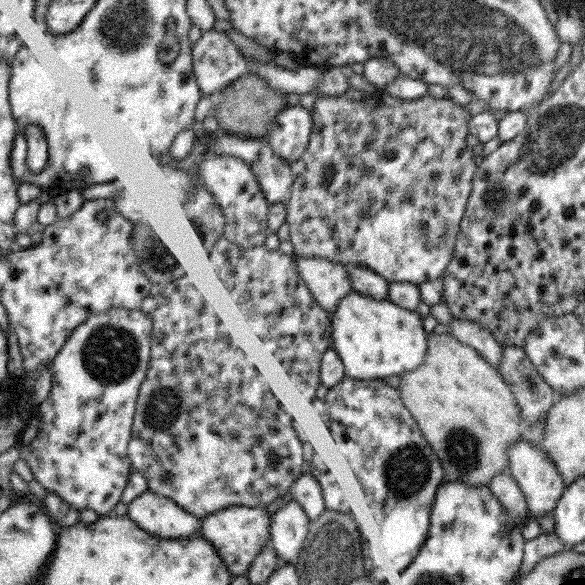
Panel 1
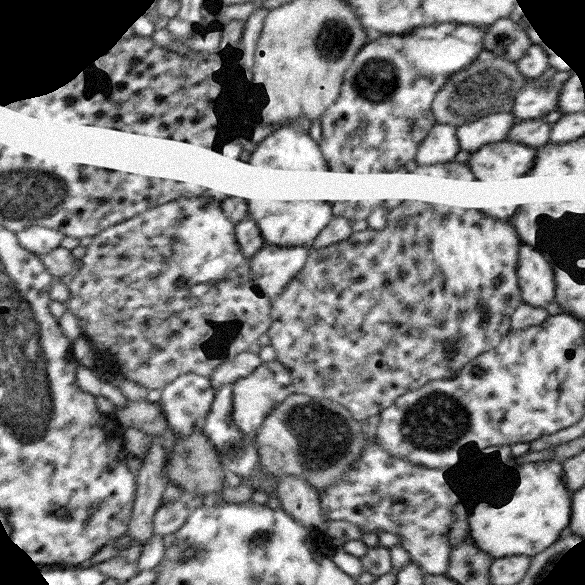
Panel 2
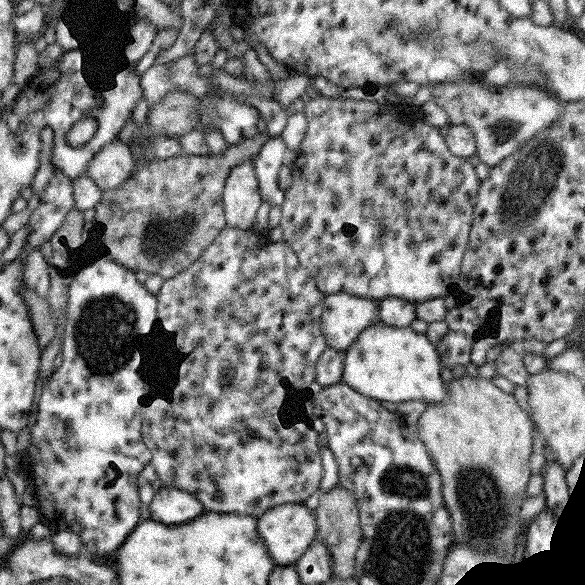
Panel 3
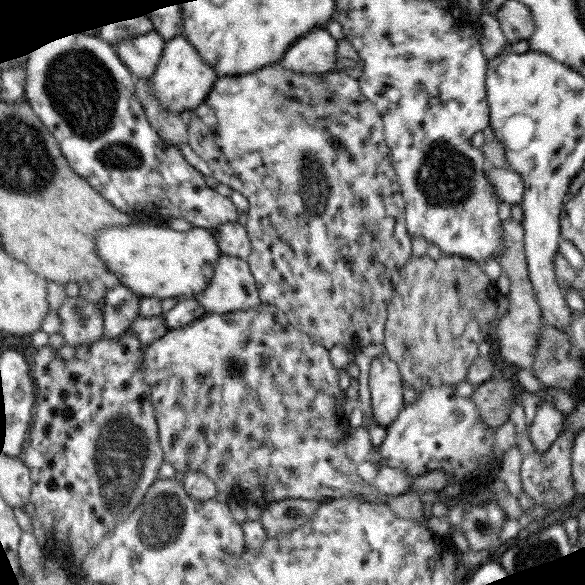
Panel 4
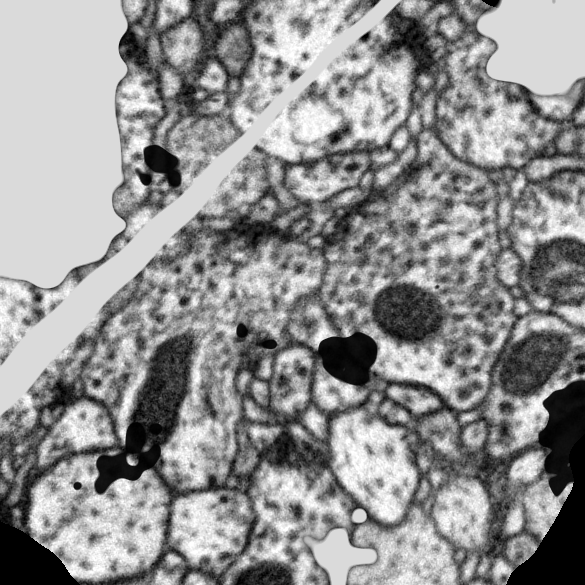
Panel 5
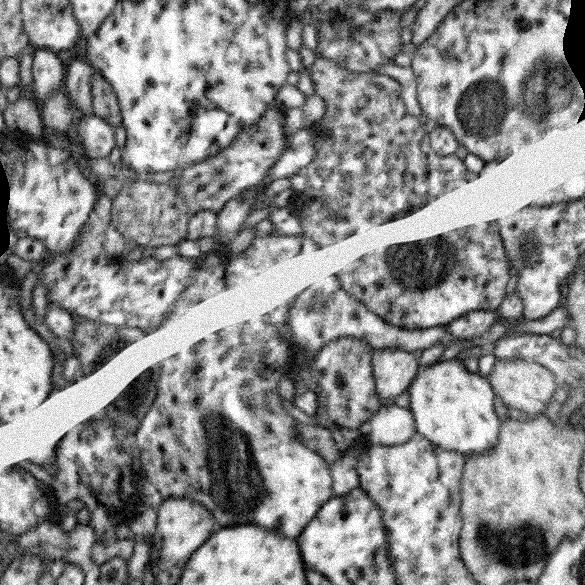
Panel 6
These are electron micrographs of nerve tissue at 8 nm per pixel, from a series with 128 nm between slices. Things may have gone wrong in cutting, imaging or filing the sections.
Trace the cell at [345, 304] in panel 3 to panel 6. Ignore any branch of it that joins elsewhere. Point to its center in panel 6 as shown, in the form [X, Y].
[395, 371]

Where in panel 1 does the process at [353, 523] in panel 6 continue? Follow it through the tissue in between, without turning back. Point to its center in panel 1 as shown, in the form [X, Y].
[241, 533]

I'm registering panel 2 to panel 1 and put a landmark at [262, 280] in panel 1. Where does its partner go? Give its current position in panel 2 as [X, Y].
[308, 337]

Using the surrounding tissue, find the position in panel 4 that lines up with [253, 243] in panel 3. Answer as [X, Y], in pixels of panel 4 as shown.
[353, 337]

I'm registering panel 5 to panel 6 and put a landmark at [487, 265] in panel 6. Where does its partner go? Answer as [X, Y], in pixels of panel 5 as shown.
[484, 362]

